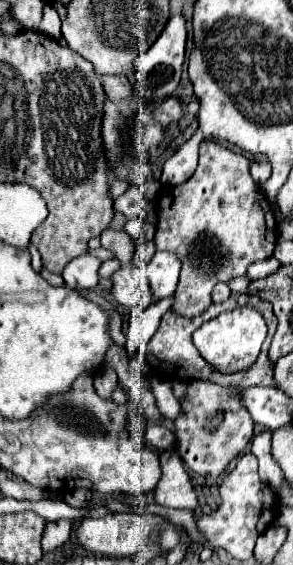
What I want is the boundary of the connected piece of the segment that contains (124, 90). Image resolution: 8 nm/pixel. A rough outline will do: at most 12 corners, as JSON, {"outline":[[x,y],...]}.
{"outline":[[102,76],[104,92],[110,100],[132,94],[126,76]]}

